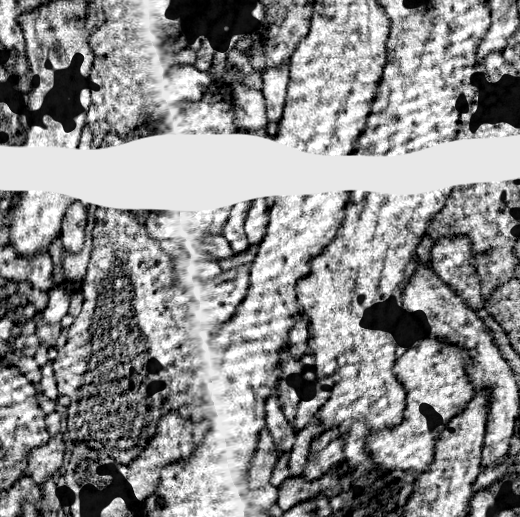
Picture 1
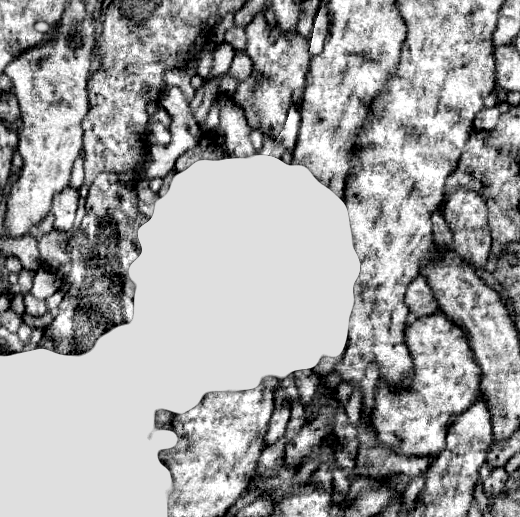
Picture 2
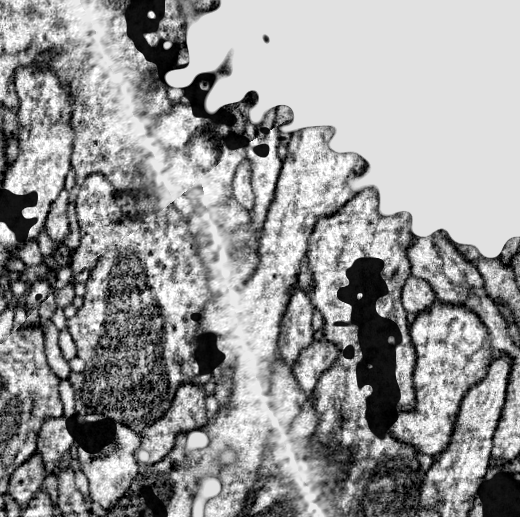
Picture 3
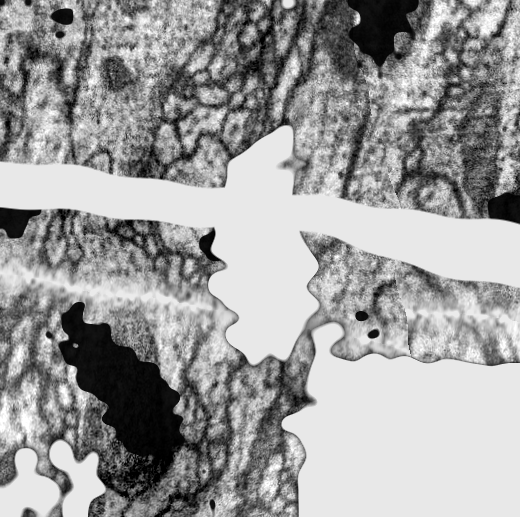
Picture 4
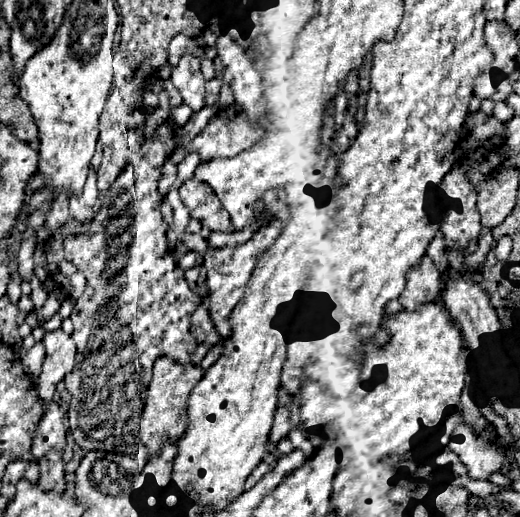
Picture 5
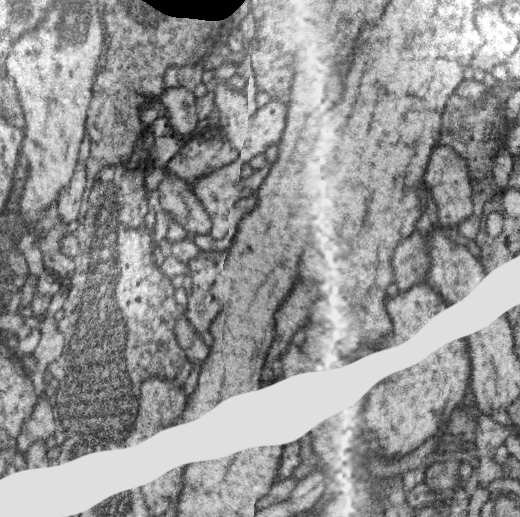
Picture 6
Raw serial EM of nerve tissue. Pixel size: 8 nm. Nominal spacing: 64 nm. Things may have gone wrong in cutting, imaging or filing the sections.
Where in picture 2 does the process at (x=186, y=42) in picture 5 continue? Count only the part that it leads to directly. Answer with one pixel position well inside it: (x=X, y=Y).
(x=181, y=78)

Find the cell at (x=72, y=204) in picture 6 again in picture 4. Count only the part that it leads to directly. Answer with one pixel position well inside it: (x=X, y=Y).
(x=55, y=247)

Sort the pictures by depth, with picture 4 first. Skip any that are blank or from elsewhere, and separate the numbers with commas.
4, 3, 1, 2, 6, 5

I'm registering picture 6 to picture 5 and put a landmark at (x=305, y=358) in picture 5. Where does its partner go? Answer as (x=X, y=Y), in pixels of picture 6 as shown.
(x=294, y=339)

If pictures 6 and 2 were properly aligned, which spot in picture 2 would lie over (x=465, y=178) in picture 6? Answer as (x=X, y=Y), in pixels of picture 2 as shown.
(x=485, y=215)

